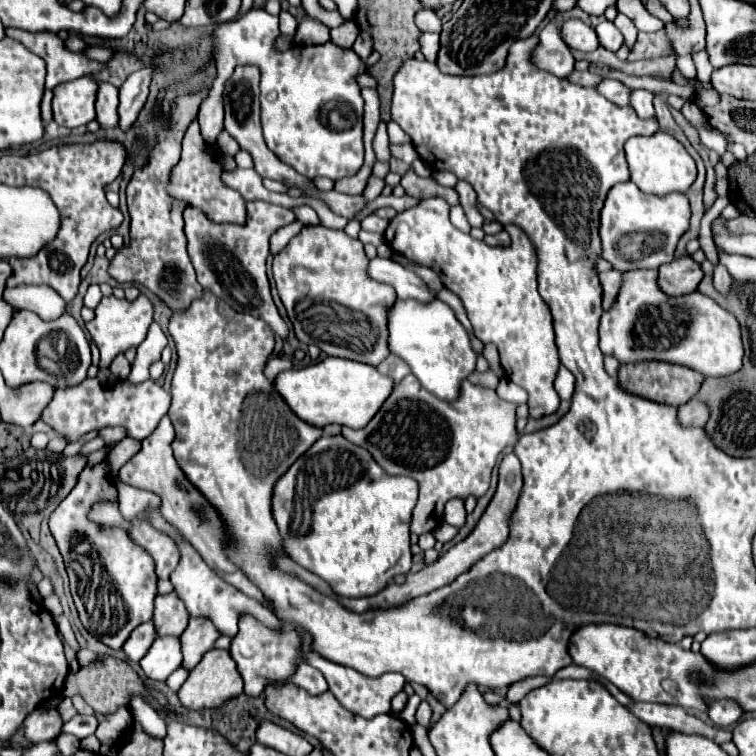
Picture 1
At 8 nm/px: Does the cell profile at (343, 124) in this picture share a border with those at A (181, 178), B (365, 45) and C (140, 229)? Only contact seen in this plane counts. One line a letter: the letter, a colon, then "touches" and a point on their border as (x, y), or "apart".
A: touches (201, 131)
B: touches (357, 55)
C: touches (202, 101)

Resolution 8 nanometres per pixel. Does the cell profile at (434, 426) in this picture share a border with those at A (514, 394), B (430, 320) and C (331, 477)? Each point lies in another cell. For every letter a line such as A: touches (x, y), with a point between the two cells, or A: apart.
A: touches (505, 399)
B: touches (433, 393)
C: touches (388, 473)

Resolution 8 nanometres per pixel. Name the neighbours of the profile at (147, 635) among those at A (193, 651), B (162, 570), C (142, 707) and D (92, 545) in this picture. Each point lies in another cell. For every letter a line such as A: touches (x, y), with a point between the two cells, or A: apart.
A: apart
B: apart
C: apart
D: touches (133, 630)

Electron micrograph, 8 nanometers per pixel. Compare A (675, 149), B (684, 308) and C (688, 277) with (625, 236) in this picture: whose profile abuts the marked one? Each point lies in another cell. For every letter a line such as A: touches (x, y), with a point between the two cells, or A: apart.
A: touches (652, 193)
B: touches (640, 268)
C: touches (666, 263)

